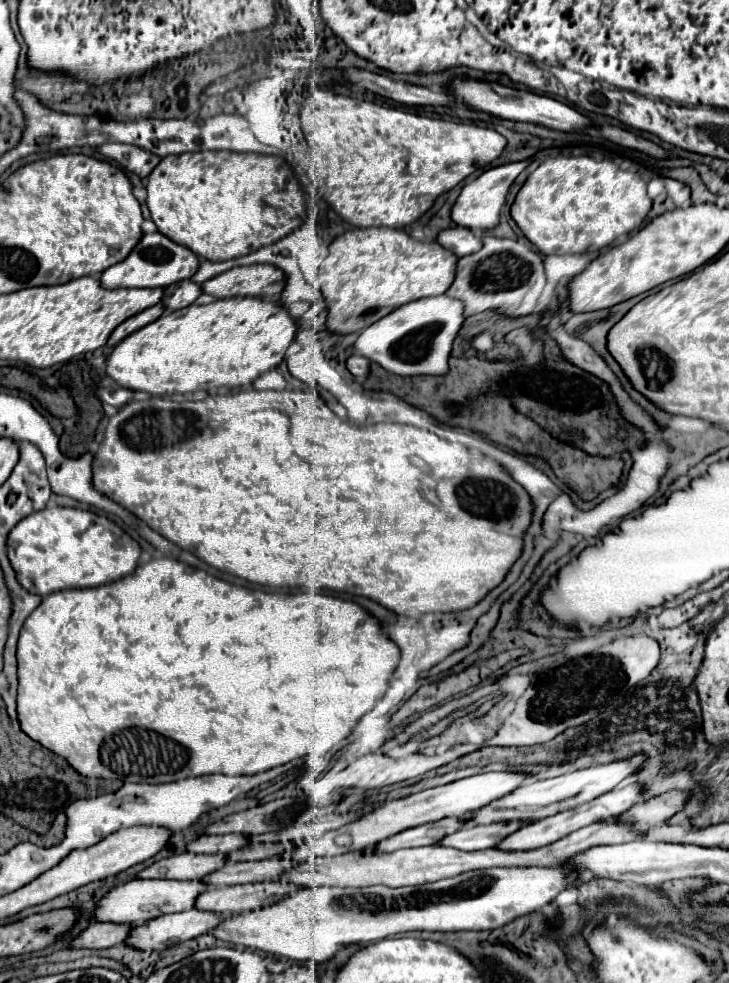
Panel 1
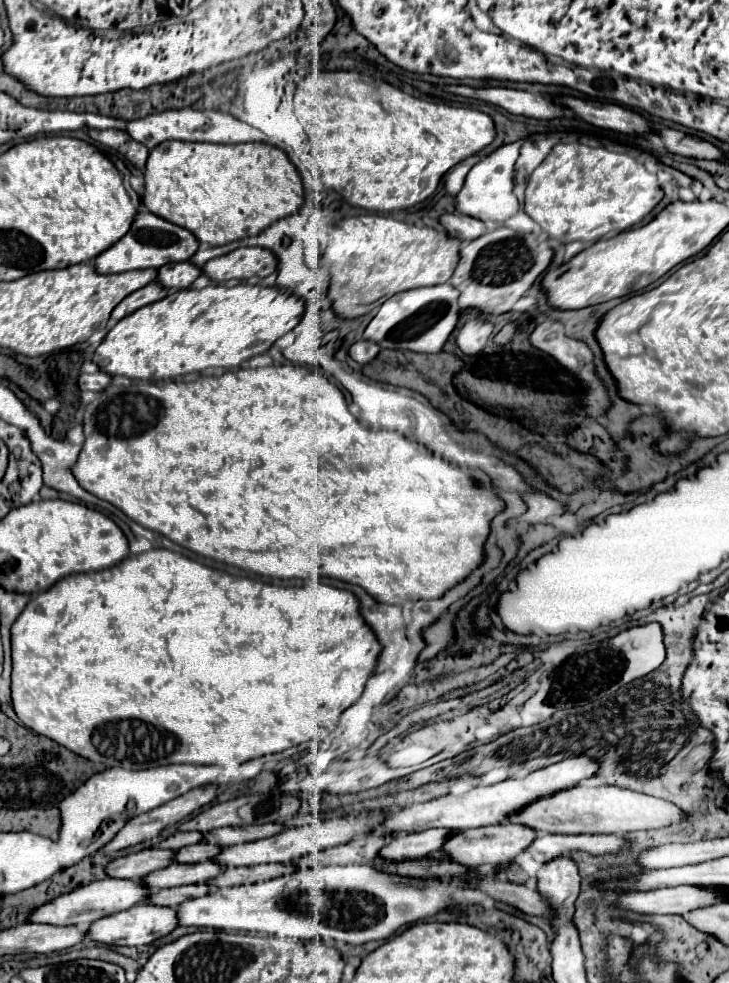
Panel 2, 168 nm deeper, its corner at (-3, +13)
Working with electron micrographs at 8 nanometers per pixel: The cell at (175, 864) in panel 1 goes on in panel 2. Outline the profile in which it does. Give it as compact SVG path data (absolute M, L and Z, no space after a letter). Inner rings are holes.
M159 847L143 849L139 853L131 853L131 855L111 861L107 865L107 875L117 877L117 879L137 879L137 877L141 879L157 869L165 869L165 867L177 863L175 855L177 855L177 851L159 849Z

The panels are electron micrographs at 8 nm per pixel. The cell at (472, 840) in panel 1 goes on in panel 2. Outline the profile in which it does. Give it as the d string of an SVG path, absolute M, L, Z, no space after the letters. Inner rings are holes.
M425 829L417 833L401 833L385 851L379 851L379 855L385 855L389 859L419 859L421 855L427 855L429 851L441 849L441 845L453 835L451 829Z

